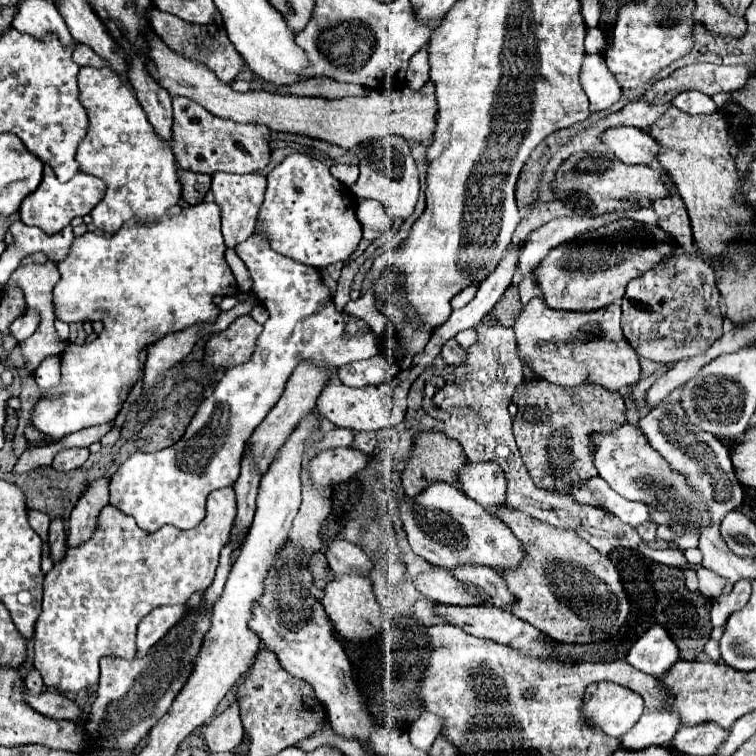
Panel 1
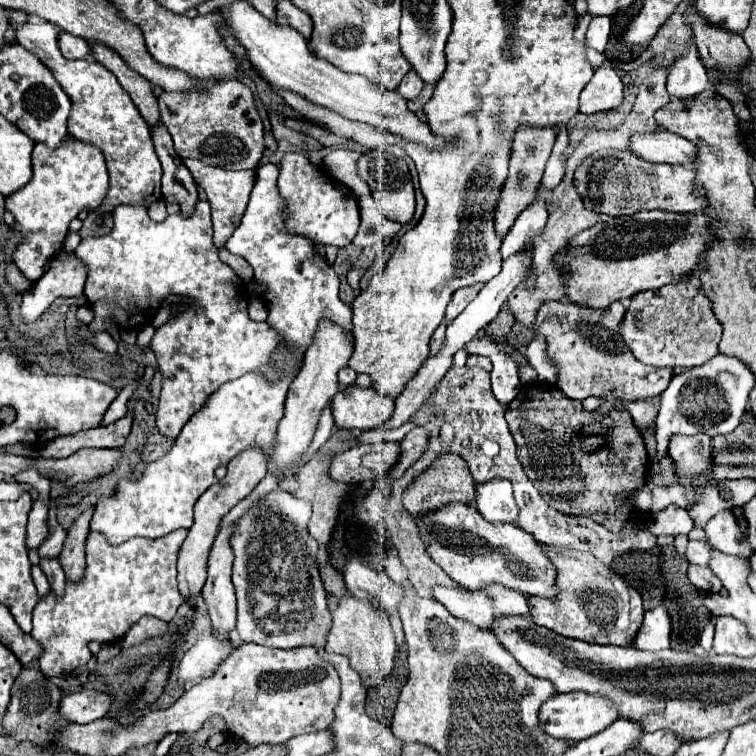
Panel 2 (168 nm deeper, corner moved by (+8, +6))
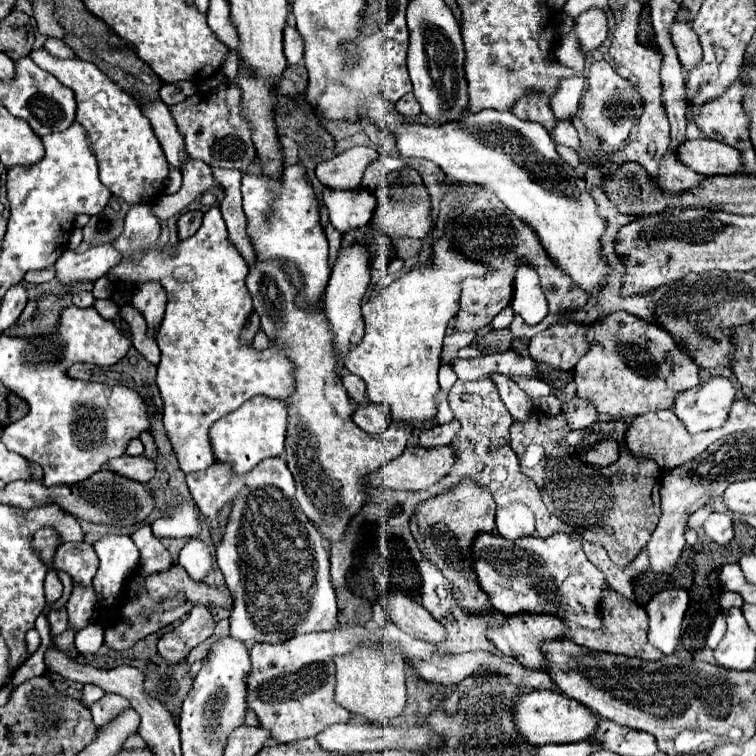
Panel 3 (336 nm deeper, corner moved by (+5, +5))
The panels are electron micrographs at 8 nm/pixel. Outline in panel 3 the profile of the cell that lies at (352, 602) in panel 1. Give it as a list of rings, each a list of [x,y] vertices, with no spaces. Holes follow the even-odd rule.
[[[369,644],[357,648],[349,656],[335,658],[337,664],[337,704],[347,708],[351,714],[365,718],[365,722],[387,726],[393,718],[401,716],[407,692],[405,692],[405,664],[393,646],[373,648]]]

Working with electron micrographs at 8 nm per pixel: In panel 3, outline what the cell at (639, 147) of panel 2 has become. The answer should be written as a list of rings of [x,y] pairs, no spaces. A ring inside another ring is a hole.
[[[709,138],[687,140],[685,144],[679,146],[677,156],[685,166],[705,176],[717,176],[717,174],[729,176],[743,172],[741,152],[719,140]]]

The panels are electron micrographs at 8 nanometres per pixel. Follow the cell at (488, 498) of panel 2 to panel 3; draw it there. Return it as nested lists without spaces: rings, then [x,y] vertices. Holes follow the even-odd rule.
[[[509,504],[497,510],[497,532],[507,540],[517,540],[525,536],[533,536],[535,518],[529,508],[523,504]]]

